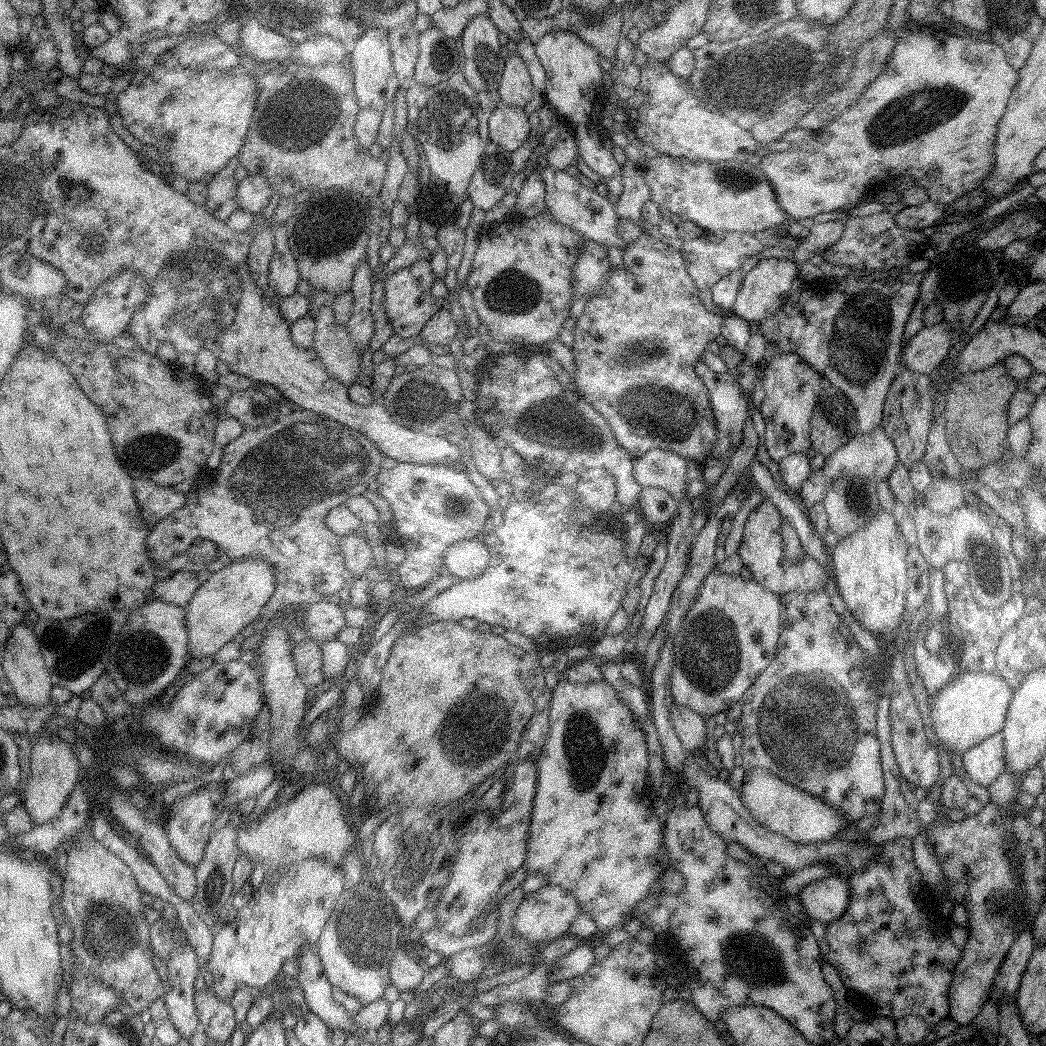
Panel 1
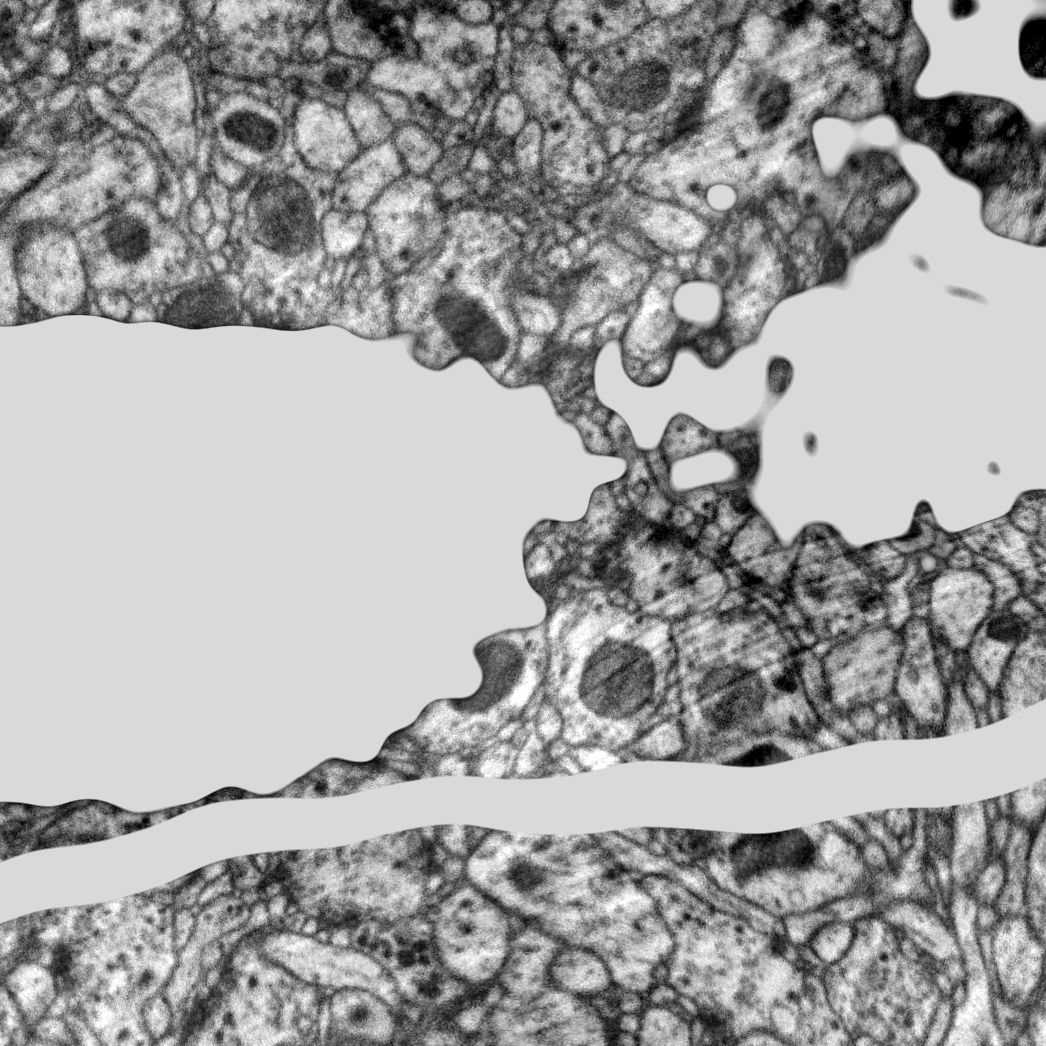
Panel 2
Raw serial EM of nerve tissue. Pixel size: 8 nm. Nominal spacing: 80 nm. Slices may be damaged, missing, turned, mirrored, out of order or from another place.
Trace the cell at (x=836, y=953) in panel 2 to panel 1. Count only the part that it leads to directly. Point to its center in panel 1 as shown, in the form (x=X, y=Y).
(x=824, y=900)

